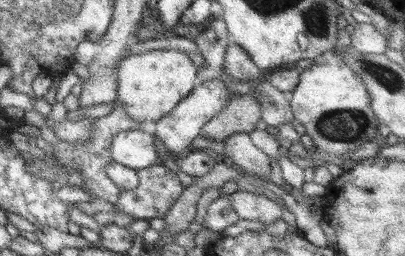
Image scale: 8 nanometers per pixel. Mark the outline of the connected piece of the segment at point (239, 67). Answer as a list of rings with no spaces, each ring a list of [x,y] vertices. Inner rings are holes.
[[[232,40],[228,44],[224,56],[224,72],[239,82],[250,80],[257,83],[258,80],[261,81],[265,78],[265,74],[255,66],[245,50]]]

